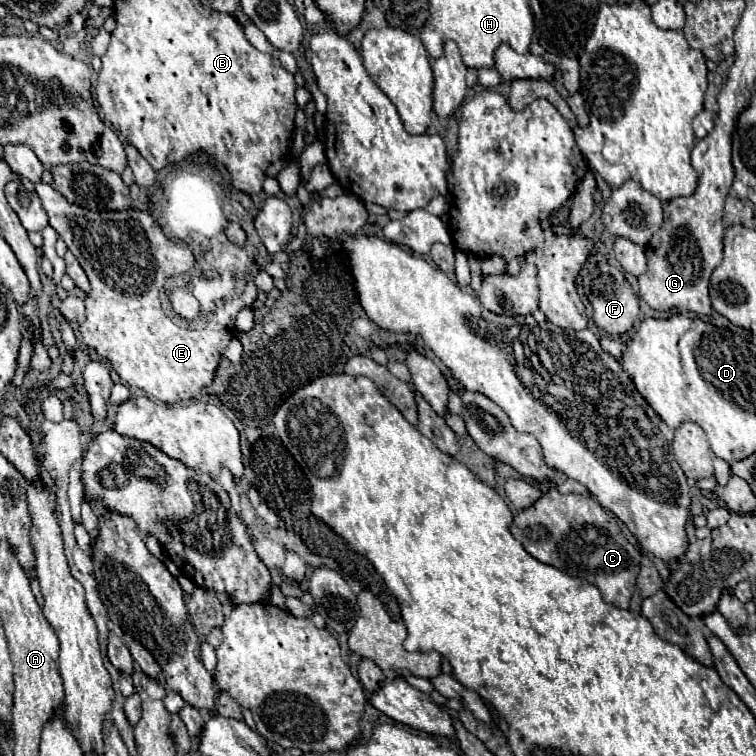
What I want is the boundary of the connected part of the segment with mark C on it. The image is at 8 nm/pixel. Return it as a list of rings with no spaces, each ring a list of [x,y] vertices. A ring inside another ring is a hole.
[[[550,488],[538,502],[514,516],[510,532],[536,560],[554,566],[568,576],[596,584],[604,602],[616,608],[628,608],[640,572],[642,554],[638,546],[628,542],[622,534],[618,518],[594,498],[560,494],[556,488]]]

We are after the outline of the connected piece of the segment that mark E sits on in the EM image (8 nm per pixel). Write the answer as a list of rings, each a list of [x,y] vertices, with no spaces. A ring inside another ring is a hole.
[[[6,144],[6,146],[4,146],[4,160],[6,160],[6,164],[8,164],[16,174],[20,174],[20,176],[28,178],[30,182],[34,182],[36,192],[38,192],[38,196],[40,196],[40,200],[42,200],[42,206],[44,206],[46,214],[50,216],[50,226],[52,226],[52,228],[60,234],[60,238],[66,242],[68,250],[76,256],[76,260],[80,262],[80,266],[84,268],[84,272],[86,272],[86,276],[88,276],[88,280],[90,280],[90,292],[86,294],[86,320],[80,324],[80,338],[82,338],[82,342],[84,342],[88,348],[94,348],[100,358],[106,358],[106,360],[112,364],[112,368],[118,372],[118,376],[122,378],[122,382],[130,384],[130,386],[136,386],[136,388],[142,388],[148,396],[152,396],[152,398],[156,398],[156,400],[162,400],[162,402],[172,404],[172,402],[180,402],[180,400],[198,398],[200,394],[204,394],[204,388],[212,382],[214,372],[216,372],[216,368],[218,368],[218,362],[220,362],[220,358],[222,358],[222,354],[224,354],[228,342],[236,336],[236,314],[238,314],[238,310],[244,308],[244,306],[252,306],[252,302],[256,300],[256,286],[250,282],[240,298],[233,297],[233,299],[226,299],[218,296],[219,303],[216,306],[216,294],[215,300],[213,300],[214,296],[211,295],[211,289],[208,289],[208,280],[203,283],[194,283],[194,275],[192,275],[192,281],[195,286],[194,288],[192,287],[192,296],[194,296],[194,298],[198,300],[198,304],[200,304],[200,314],[192,320],[192,326],[180,328],[180,326],[176,326],[176,324],[162,312],[162,306],[158,304],[158,292],[160,292],[160,288],[164,286],[164,282],[166,282],[172,274],[184,274],[184,272],[192,270],[192,266],[194,266],[194,254],[190,252],[190,248],[188,248],[184,242],[174,242],[174,240],[170,240],[170,238],[162,232],[162,228],[158,226],[158,222],[156,222],[146,210],[132,210],[132,208],[128,208],[128,210],[122,210],[122,212],[92,212],[92,210],[84,210],[84,208],[80,208],[80,206],[76,206],[76,204],[66,202],[66,198],[64,198],[60,192],[56,192],[50,184],[44,184],[44,182],[40,180],[40,176],[42,176],[42,172],[44,172],[44,166],[42,166],[42,162],[38,160],[38,156],[36,156],[28,146],[22,146],[22,144]]]

